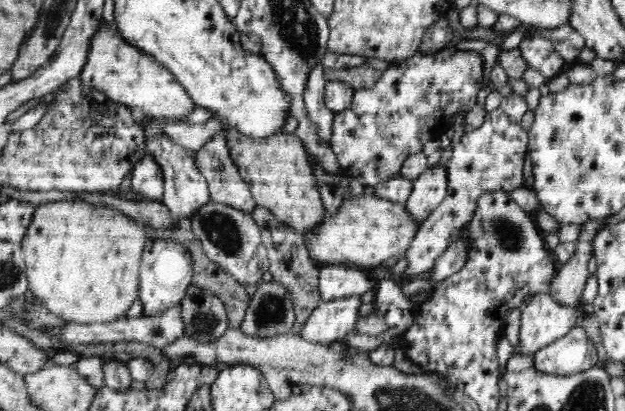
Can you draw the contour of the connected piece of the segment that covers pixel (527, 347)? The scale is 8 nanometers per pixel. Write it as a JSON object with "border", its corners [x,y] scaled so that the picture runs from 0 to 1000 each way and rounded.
{"border":[[[878,713],[853,718],[834,747],[830,837],[821,859],[843,864],[885,837],[926,793],[928,771],[922,747],[890,735]]]}

